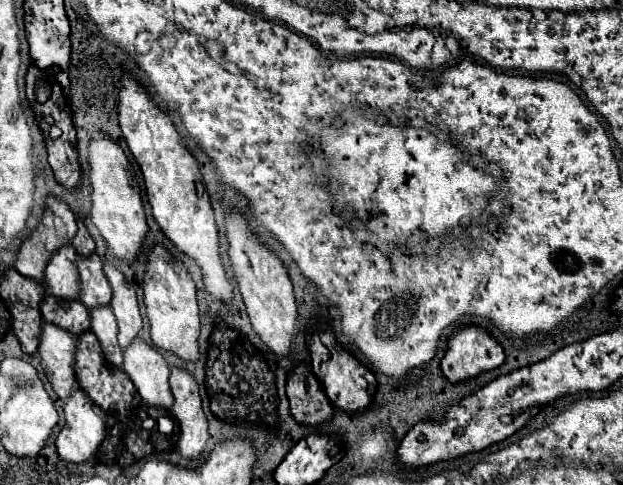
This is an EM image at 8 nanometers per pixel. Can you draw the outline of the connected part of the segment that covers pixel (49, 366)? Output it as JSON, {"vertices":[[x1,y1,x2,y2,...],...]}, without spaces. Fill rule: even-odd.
{"vertices":[[51,324,41,330,41,344,37,354,41,356,41,366,61,400,77,388,75,380,75,338]]}

